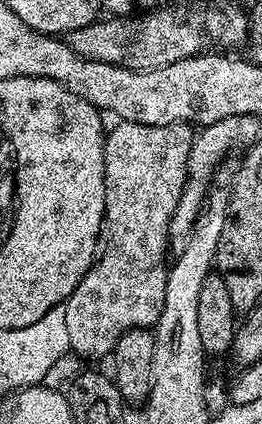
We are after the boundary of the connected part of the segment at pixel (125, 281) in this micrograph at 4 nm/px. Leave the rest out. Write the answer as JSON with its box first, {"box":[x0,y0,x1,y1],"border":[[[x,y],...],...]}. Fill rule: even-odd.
{"box":[62,120,193,360],"border":[[[125,120],[116,125],[105,136],[105,214],[101,251],[85,278],[81,278],[77,290],[73,290],[71,297],[62,305],[71,352],[88,356],[91,360],[98,356],[110,357],[123,332],[134,328],[151,328],[161,318],[169,271],[167,244],[171,215],[183,193],[183,183],[187,181],[187,163],[193,139],[193,128],[189,124],[141,126]]]}

